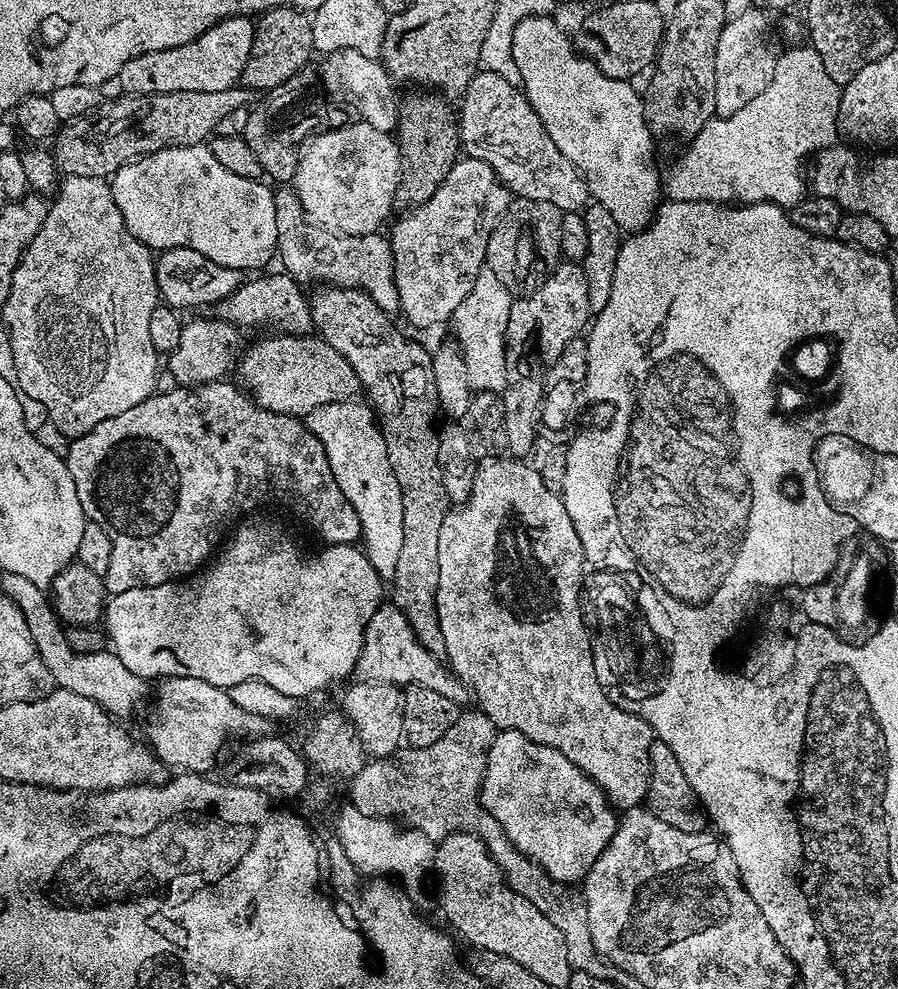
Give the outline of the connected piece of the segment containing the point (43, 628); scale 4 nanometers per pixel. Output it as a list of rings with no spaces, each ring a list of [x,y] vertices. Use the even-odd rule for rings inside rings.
[[[5,572],[2,579],[4,579],[3,595],[9,596],[22,610],[26,626],[34,638],[34,646],[42,662],[46,662],[46,670],[50,670],[52,683],[56,688],[65,688],[74,694],[82,694],[82,698],[98,702],[98,706],[102,706],[113,718],[130,715],[147,696],[149,699],[149,681],[143,676],[134,674],[134,670],[126,670],[122,658],[118,658],[115,652],[105,650],[98,654],[78,654],[70,650],[70,642],[66,642],[64,637],[65,625],[56,615],[56,609],[52,607],[49,593],[45,589],[34,586],[30,578],[21,578],[19,574]]]

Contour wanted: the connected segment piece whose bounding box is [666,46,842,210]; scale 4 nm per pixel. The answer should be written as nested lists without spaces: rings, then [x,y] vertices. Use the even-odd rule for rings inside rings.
[[[792,46],[789,52],[781,51],[776,58],[774,66],[774,78],[770,78],[770,86],[766,86],[766,90],[762,90],[762,94],[758,94],[758,98],[754,98],[751,102],[746,102],[746,106],[742,106],[742,110],[738,110],[738,114],[730,114],[713,118],[710,122],[706,122],[706,126],[702,126],[702,130],[697,136],[692,137],[687,145],[688,153],[669,170],[668,176],[666,172],[666,196],[668,200],[677,200],[678,202],[694,202],[695,200],[705,200],[706,202],[714,202],[715,204],[776,204],[779,208],[785,210],[793,208],[799,200],[804,199],[806,195],[806,180],[800,177],[800,167],[805,164],[809,158],[815,157],[816,153],[824,148],[833,147],[837,143],[838,133],[836,131],[836,119],[838,118],[838,106],[840,105],[841,85],[834,82],[834,78],[830,78],[830,74],[826,74],[826,66],[822,66],[822,58],[810,46],[804,48],[796,48],[800,46]]]

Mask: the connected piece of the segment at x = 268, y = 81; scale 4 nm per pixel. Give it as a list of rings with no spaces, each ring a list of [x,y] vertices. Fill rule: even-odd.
[[[270,8],[255,21],[254,46],[250,46],[250,58],[240,75],[240,84],[263,94],[274,86],[282,86],[294,74],[298,74],[314,56],[312,46],[312,21],[309,13],[299,8]]]

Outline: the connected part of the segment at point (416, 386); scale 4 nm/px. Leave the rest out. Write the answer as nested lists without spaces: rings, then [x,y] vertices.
[[[321,287],[320,292],[311,293],[312,323],[315,331],[350,366],[354,366],[354,374],[358,374],[363,395],[368,395],[372,403],[371,411],[376,411],[378,432],[382,437],[384,455],[394,470],[396,486],[402,494],[402,554],[398,554],[398,570],[394,570],[394,578],[390,581],[390,600],[398,610],[406,616],[418,642],[437,657],[445,655],[442,626],[436,613],[436,591],[438,590],[438,533],[442,530],[442,522],[450,511],[450,501],[446,494],[446,486],[442,486],[442,470],[438,466],[438,423],[436,416],[441,415],[438,386],[434,386],[434,366],[432,352],[424,349],[416,340],[403,336],[392,325],[393,317],[377,306],[372,298],[356,288]]]

